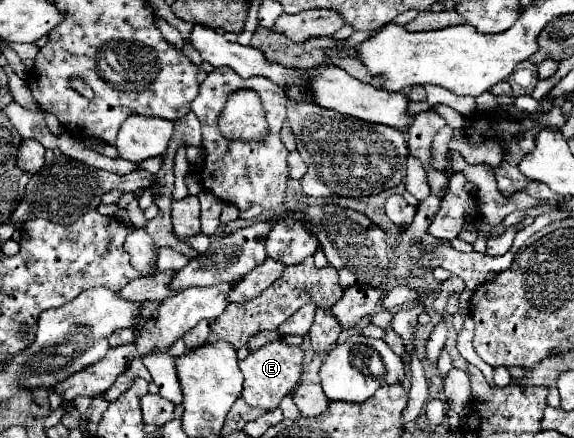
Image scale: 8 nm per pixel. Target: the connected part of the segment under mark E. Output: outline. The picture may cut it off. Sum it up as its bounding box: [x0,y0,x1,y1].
[239,341,303,411]

